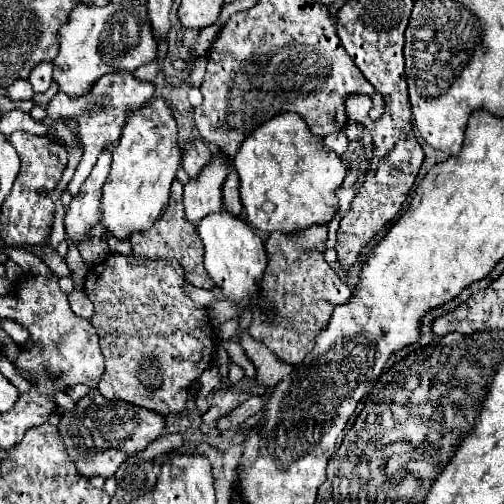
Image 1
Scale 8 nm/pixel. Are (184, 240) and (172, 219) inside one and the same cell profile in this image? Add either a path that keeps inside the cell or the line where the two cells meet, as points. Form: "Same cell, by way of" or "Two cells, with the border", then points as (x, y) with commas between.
Same cell, by way of (180, 241)

